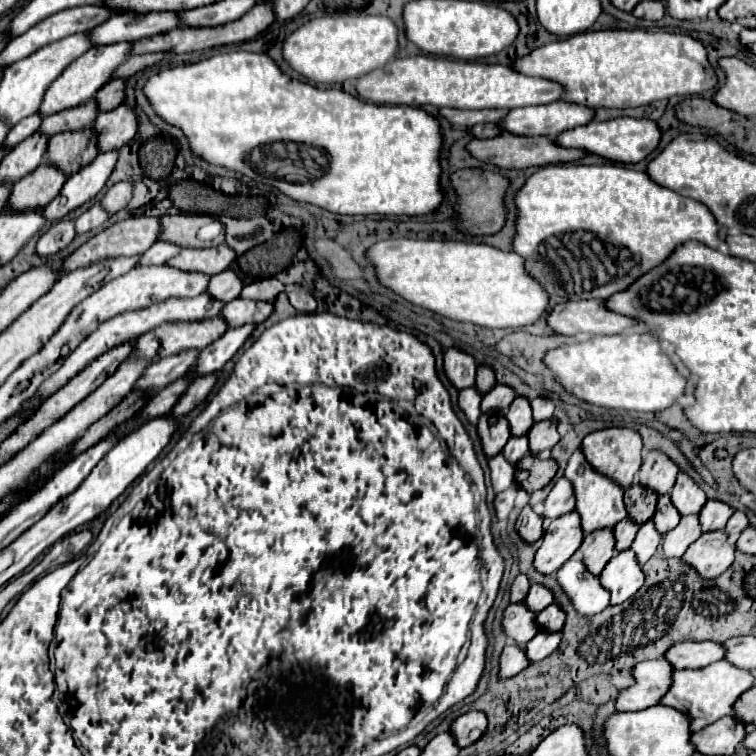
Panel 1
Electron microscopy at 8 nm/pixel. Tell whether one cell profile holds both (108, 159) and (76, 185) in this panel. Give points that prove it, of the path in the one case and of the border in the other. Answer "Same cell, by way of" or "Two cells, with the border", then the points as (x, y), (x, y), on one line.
Same cell, by way of (91, 172)

